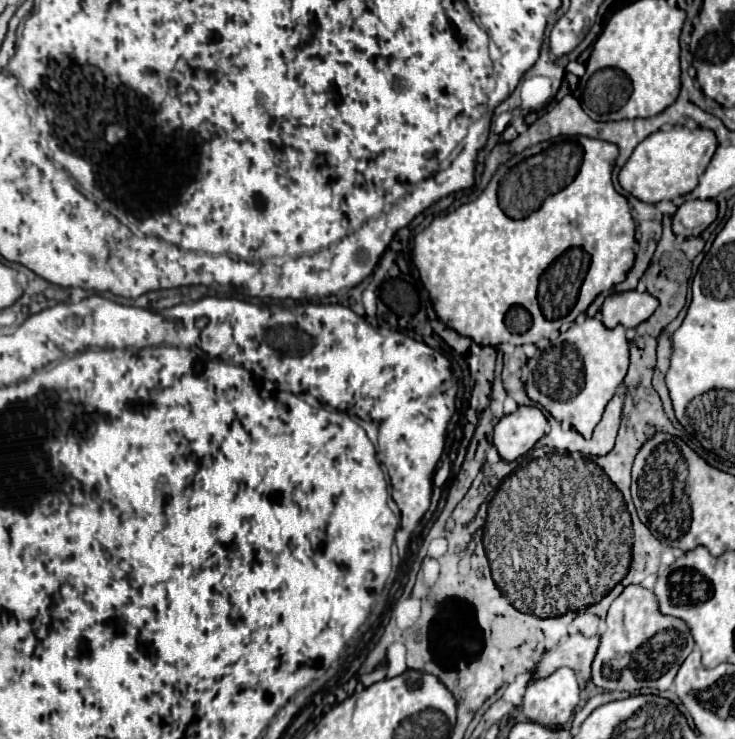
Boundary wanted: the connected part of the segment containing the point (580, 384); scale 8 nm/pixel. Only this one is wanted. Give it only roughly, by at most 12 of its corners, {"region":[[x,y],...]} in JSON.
{"region":[[601,314],[536,358],[528,398],[590,438],[628,370]]}

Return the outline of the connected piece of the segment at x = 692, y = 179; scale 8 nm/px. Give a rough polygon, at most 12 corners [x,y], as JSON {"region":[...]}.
{"region":[[682,126],[636,146],[618,174],[642,202],[698,186],[716,134]]}

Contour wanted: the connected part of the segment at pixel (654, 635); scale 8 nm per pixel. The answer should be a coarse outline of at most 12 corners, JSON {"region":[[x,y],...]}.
{"region":[[628,586],[592,662],[602,690],[668,690],[694,640]]}

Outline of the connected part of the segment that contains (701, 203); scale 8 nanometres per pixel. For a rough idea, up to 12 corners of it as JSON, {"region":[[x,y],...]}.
{"region":[[686,200],[672,218],[678,236],[702,234],[718,214],[714,200]]}

